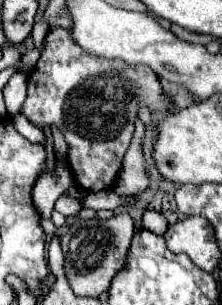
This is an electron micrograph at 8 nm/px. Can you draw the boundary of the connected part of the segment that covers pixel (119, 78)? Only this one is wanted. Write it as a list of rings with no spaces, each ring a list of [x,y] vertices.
[[[52,29],[46,39],[46,49],[38,59],[34,71],[28,77],[28,97],[22,107],[22,115],[26,115],[36,127],[56,125],[64,131],[68,143],[68,161],[72,165],[74,181],[84,191],[106,191],[114,187],[116,175],[122,167],[122,157],[130,145],[134,123],[138,119],[138,107],[144,105],[152,113],[170,113],[174,109],[174,99],[164,93],[156,73],[146,65],[130,65],[120,59],[104,59],[84,51],[68,29]]]

